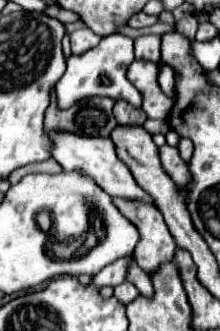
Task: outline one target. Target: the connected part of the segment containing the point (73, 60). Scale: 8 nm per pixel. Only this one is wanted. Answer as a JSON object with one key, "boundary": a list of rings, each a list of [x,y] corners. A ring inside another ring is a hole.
{"boundary":[[[123,34],[105,36],[105,38],[101,38],[101,42],[95,48],[87,50],[85,54],[69,56],[67,70],[61,76],[61,80],[55,84],[59,108],[69,108],[75,102],[79,102],[83,98],[91,98],[91,96],[107,96],[113,100],[123,98],[123,100],[131,102],[135,108],[141,108],[141,94],[125,76],[127,68],[133,60],[135,60],[133,40],[129,36],[123,36]]]}

